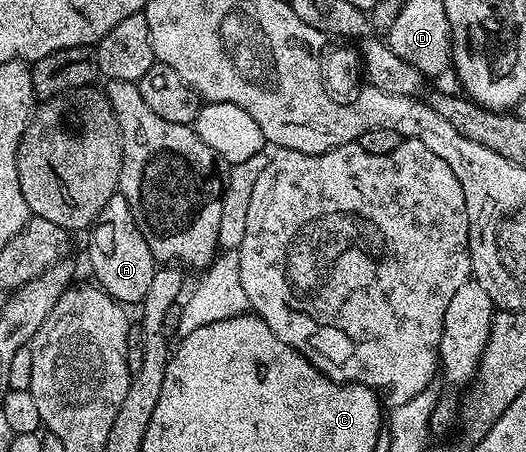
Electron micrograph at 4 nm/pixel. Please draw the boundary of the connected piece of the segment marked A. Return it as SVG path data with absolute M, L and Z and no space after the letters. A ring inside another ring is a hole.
M114 195L106 206L102 206L90 235L88 260L96 275L95 283L119 304L139 305L146 298L146 290L150 290L150 282L154 282L158 261L150 254L150 246L146 246L146 238L142 238L142 230L138 230L138 222L134 222L134 214L130 214L130 206L124 196Z

